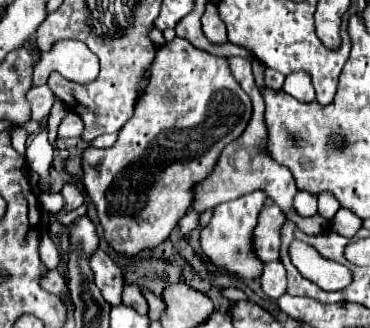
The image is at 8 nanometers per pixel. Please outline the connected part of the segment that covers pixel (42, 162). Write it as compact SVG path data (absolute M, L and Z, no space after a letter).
M42 127L40 133L28 145L26 161L28 161L28 167L34 169L40 175L44 185L46 185L46 179L48 179L48 169L52 165L52 159L54 159L54 149L48 143L48 127Z

